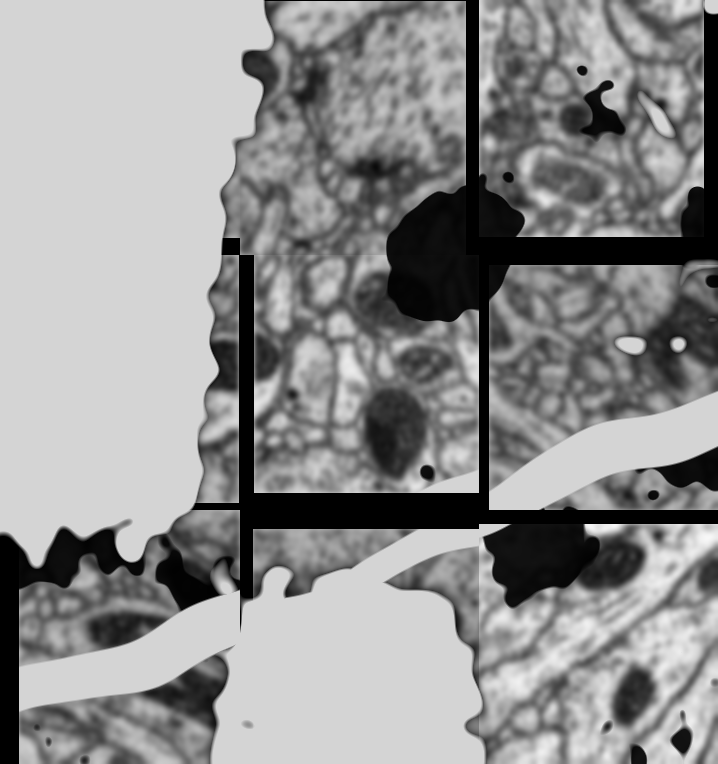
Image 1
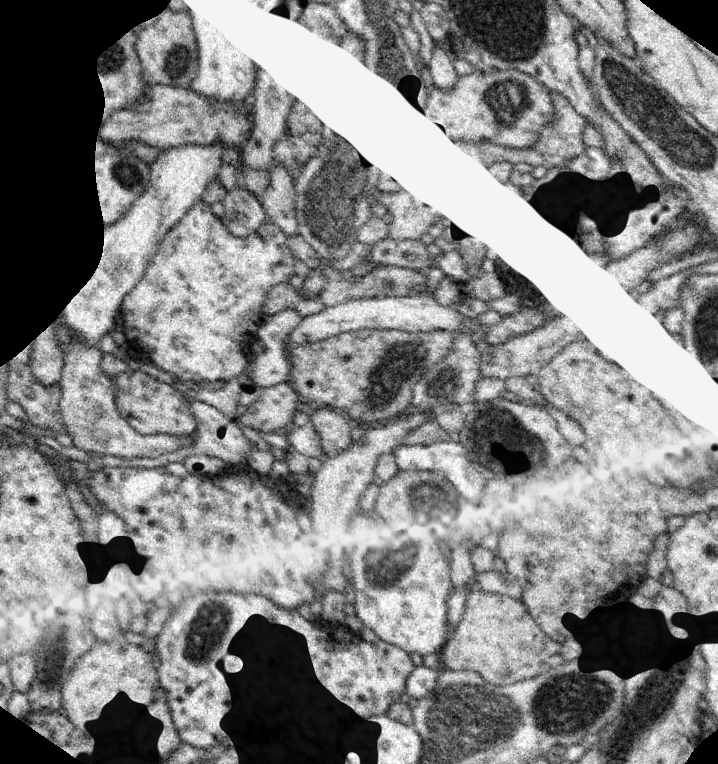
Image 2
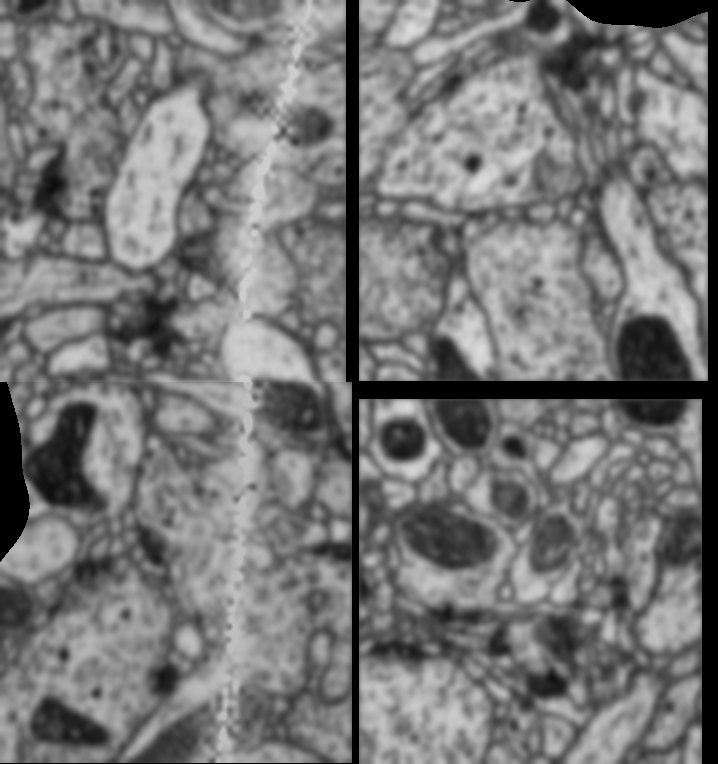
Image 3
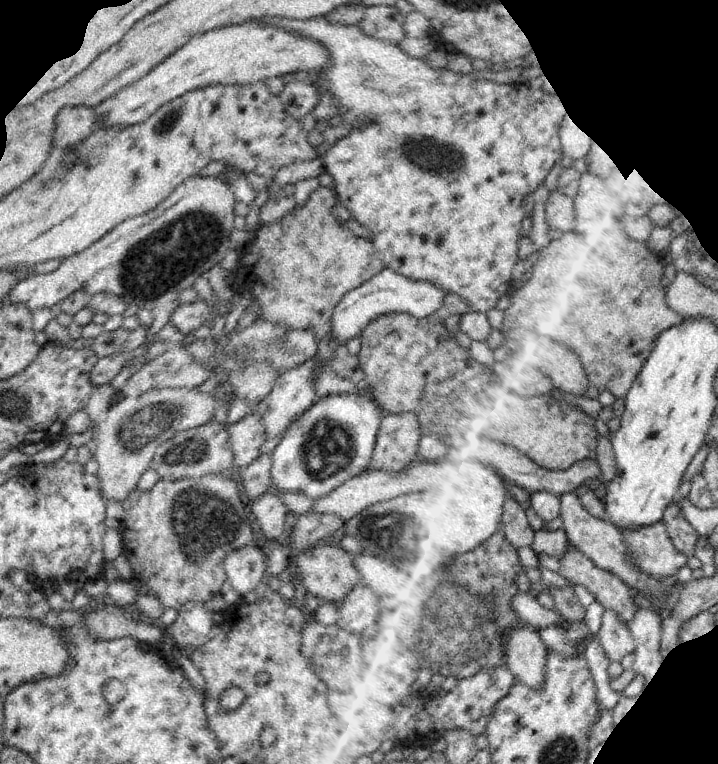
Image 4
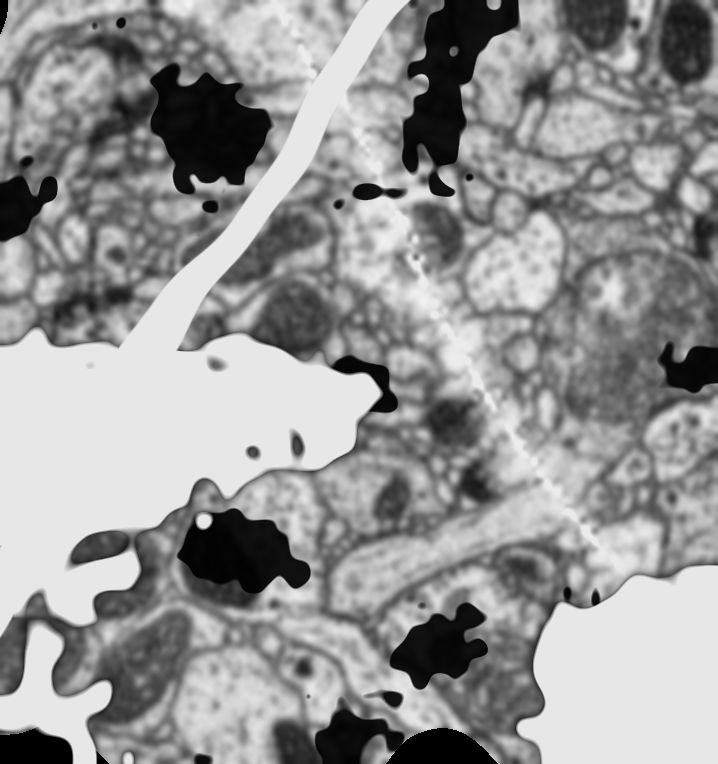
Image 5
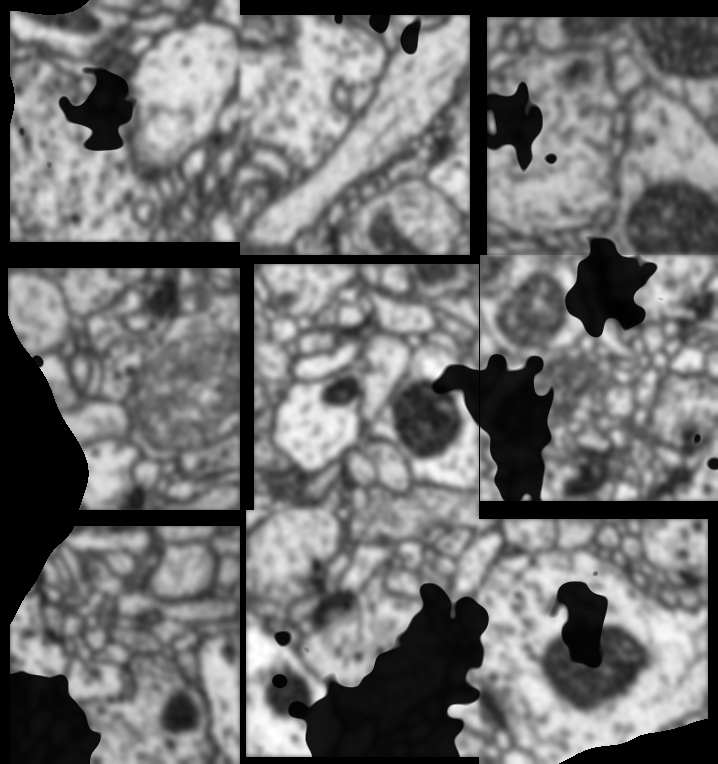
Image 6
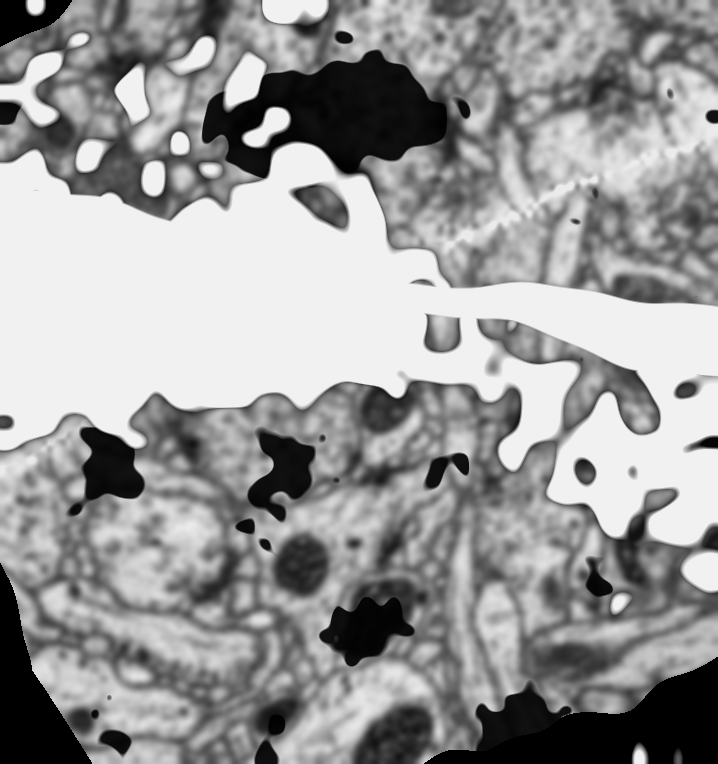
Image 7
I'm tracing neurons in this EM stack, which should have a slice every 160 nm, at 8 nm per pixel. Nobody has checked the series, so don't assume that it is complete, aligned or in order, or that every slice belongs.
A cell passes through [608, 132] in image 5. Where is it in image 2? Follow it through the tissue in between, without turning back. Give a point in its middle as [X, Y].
[494, 637]

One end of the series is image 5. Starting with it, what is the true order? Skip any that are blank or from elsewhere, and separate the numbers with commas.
5, 6, 4, 3, 1, 2, 7

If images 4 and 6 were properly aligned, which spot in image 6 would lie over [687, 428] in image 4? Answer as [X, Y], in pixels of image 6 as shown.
[228, 716]

